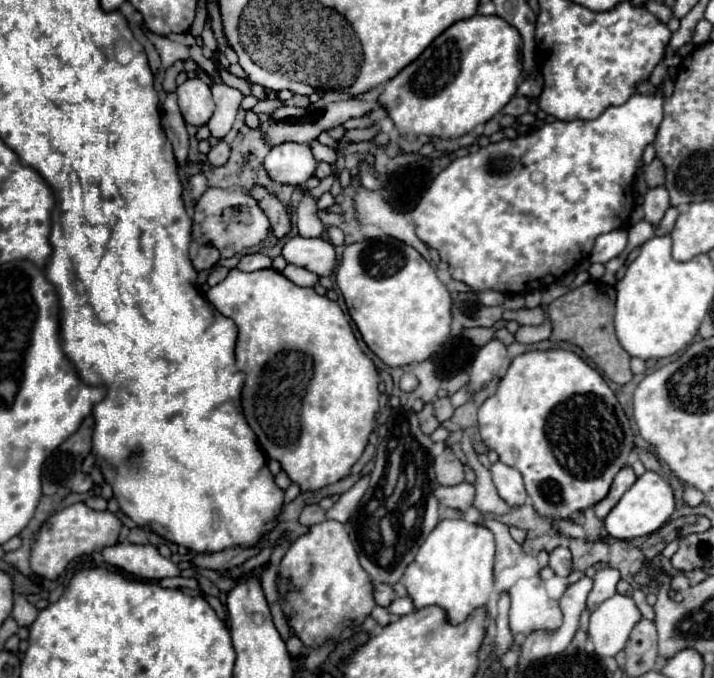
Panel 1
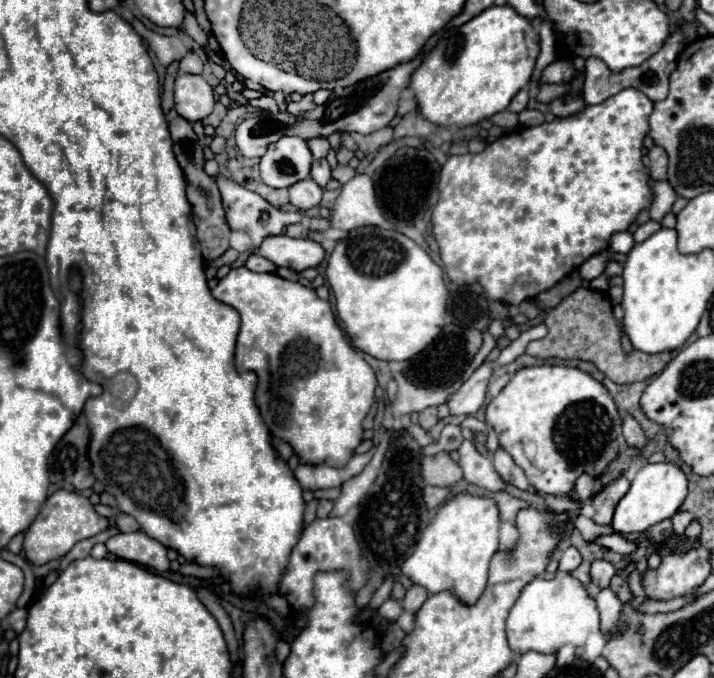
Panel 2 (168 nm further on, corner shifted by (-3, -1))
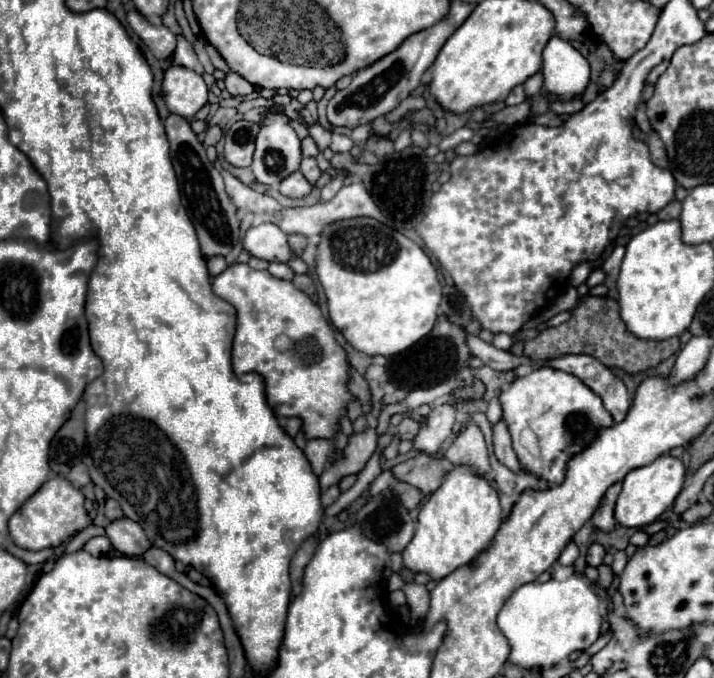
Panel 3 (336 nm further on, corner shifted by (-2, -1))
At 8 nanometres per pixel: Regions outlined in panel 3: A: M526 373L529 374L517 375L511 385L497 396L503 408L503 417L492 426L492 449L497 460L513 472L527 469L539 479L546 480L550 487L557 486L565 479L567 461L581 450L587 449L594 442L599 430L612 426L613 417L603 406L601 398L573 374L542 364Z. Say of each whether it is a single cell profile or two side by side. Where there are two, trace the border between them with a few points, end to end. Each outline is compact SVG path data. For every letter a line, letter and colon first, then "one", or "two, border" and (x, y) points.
A: two, border (501, 419), (507, 425), (512, 448), (522, 468)

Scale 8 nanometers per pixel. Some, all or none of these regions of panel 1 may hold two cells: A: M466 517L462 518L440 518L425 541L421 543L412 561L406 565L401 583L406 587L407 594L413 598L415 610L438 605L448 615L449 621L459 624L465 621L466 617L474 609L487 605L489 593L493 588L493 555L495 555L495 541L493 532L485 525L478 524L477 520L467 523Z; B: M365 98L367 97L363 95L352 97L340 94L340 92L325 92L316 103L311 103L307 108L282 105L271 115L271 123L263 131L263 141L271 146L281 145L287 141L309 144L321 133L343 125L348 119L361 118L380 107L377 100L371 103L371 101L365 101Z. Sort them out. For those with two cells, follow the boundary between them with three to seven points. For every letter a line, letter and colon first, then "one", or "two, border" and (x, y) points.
A: one
B: one

